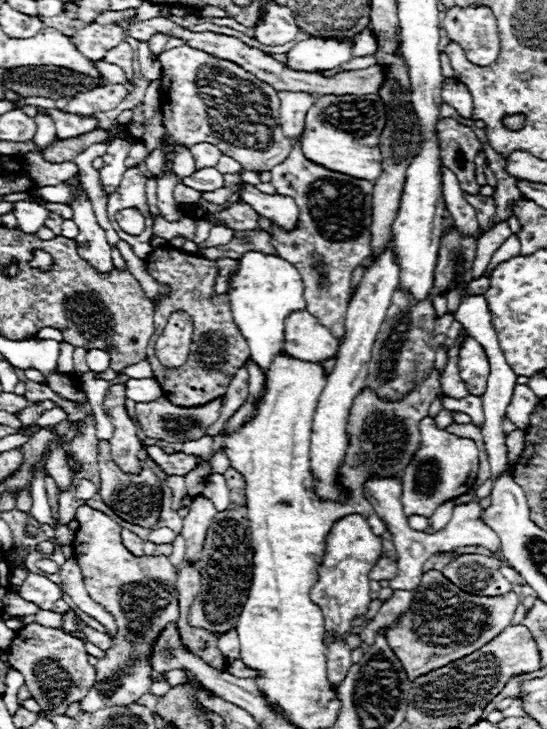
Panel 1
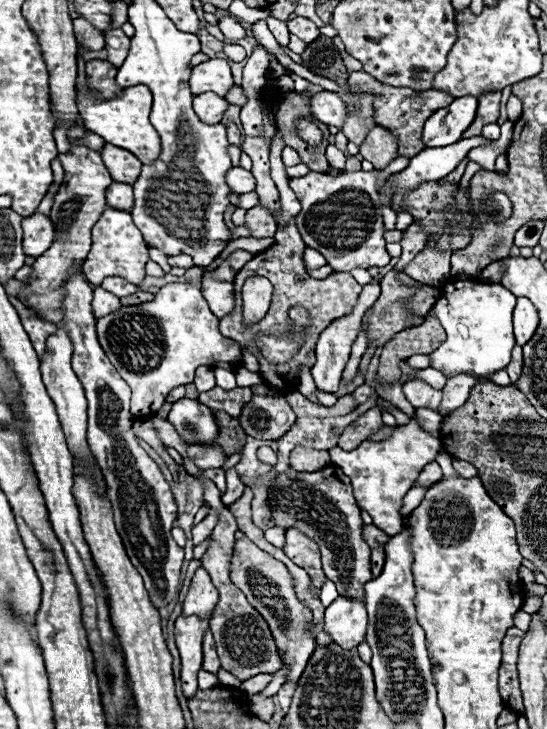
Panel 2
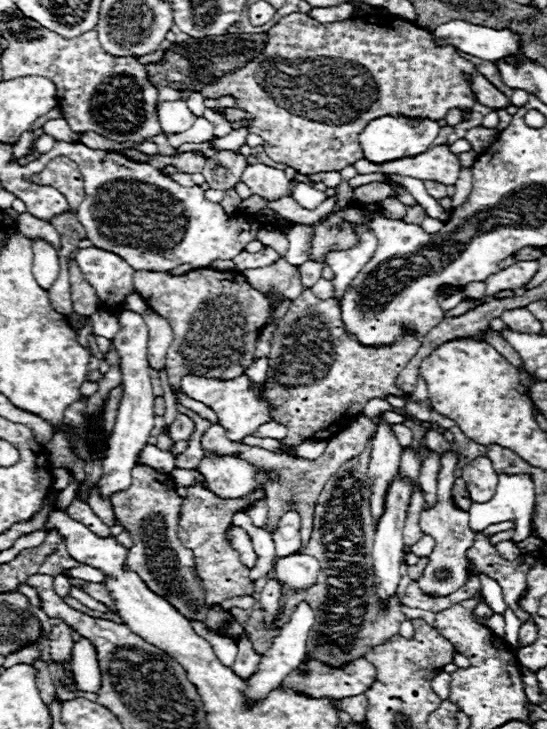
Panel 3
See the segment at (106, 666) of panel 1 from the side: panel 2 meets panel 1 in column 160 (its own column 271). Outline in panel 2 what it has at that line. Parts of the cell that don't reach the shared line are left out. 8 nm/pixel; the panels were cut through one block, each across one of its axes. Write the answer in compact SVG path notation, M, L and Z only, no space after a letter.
M240 538L234 542L234 552L230 560L230 580L246 594L248 602L266 618L274 640L278 642L278 650L282 650L284 666L290 668L290 674L286 680L298 682L302 670L306 668L316 642L308 634L308 622L310 622L310 610L296 598L292 578L286 570L286 566L280 560L274 560L268 552L260 550L250 538Z

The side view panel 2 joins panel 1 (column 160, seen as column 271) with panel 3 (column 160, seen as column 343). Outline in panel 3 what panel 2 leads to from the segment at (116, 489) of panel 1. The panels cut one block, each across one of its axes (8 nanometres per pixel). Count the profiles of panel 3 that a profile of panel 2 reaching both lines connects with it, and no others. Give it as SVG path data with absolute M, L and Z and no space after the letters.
M136 464L132 468L130 488L116 492L110 498L110 504L114 508L114 516L118 524L126 532L130 532L134 540L134 546L126 554L124 566L128 566L128 570L136 570L136 574L144 578L150 590L166 598L186 618L204 620L208 626L218 628L220 622L226 618L226 612L222 612L218 606L214 606L212 610L206 610L204 588L194 568L192 550L184 548L176 536L182 496L178 496L174 480L168 474L160 474L158 470L152 470L150 466Z

